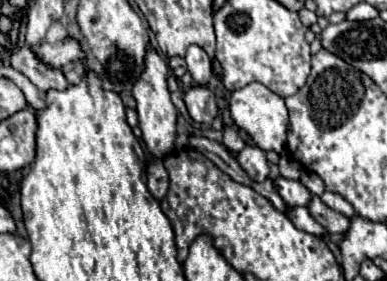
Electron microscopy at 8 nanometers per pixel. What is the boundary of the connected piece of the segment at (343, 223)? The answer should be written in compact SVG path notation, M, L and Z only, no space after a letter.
M313 195L313 199L311 199L311 203L309 203L307 209L309 209L309 213L311 213L329 233L345 233L345 231L349 231L349 223L351 223L349 217L333 211L333 209L329 209L325 203L321 203L319 197Z

